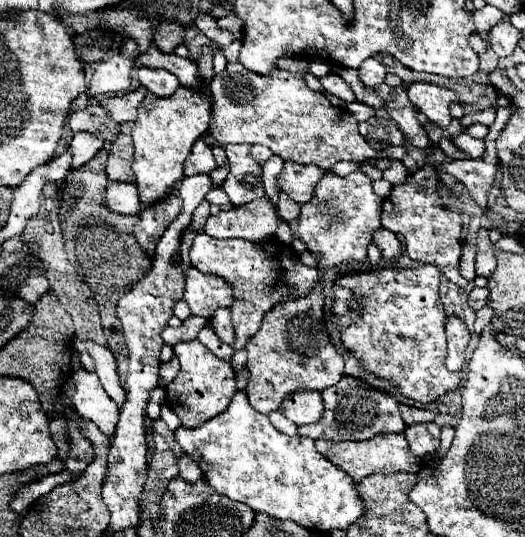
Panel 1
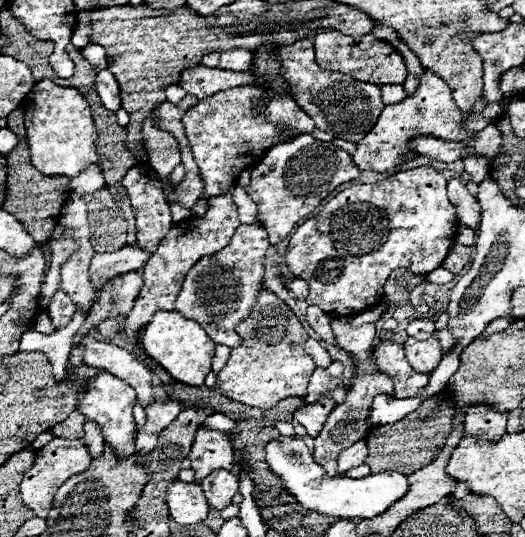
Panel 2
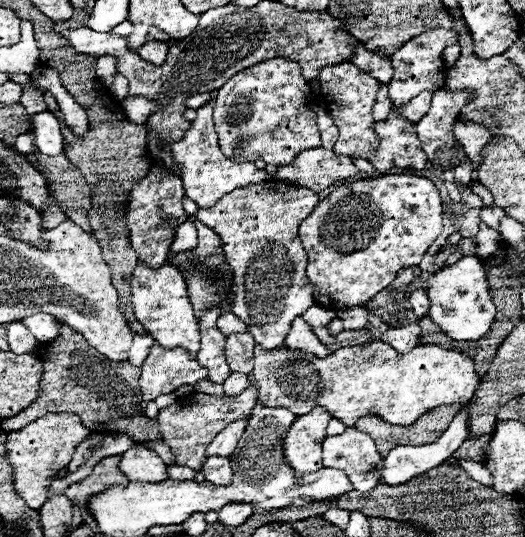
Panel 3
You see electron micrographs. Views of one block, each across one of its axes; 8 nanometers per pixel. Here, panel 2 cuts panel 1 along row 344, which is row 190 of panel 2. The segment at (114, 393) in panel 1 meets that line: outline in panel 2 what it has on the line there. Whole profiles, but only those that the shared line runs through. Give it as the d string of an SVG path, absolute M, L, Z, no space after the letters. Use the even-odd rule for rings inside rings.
M88 166L82 174L78 174L76 178L70 180L70 188L78 194L88 194L88 192L98 192L102 188L106 188L104 176L100 166Z

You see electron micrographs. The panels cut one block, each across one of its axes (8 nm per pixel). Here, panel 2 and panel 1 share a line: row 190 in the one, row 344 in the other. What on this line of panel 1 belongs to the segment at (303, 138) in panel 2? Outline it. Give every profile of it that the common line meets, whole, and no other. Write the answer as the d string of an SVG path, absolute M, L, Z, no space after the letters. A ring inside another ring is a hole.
M318 282L310 296L280 302L278 306L274 306L274 310L270 310L262 320L262 328L258 330L258 334L246 344L250 370L246 394L254 410L270 414L280 408L282 400L290 392L322 392L342 378L344 358L328 338L322 306L322 282Z

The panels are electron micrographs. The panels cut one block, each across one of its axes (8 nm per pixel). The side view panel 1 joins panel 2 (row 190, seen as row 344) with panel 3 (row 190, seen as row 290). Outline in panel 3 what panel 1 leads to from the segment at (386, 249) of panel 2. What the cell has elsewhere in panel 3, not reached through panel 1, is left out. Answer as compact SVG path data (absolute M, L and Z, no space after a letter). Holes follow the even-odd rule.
M386 174L380 178L372 178L372 180L356 180L352 184L344 184L338 186L330 196L326 196L322 202L318 202L318 206L314 208L314 212L302 220L300 224L300 240L308 252L308 268L306 268L306 276L310 280L310 284L314 286L314 298L318 304L322 304L328 310L346 310L352 306L366 306L366 302L370 302L380 290L384 290L386 286L390 286L394 282L394 276L404 270L404 268L412 268L418 266L422 262L422 256L428 252L430 244L442 234L444 230L444 208L442 208L442 200L438 194L438 188L434 186L432 180L422 178L422 176L412 176L412 174Z

